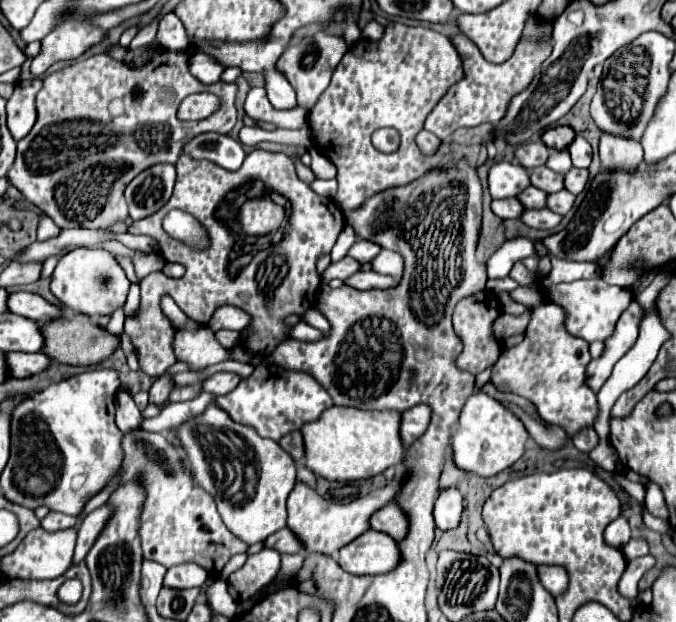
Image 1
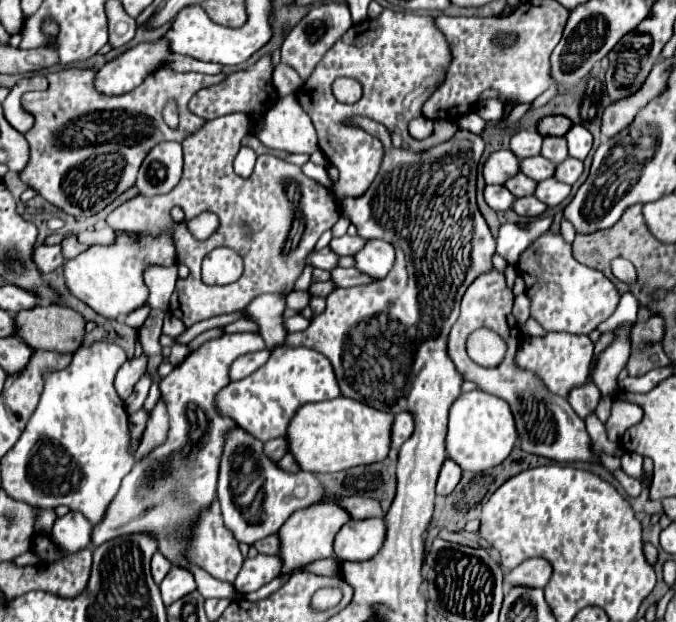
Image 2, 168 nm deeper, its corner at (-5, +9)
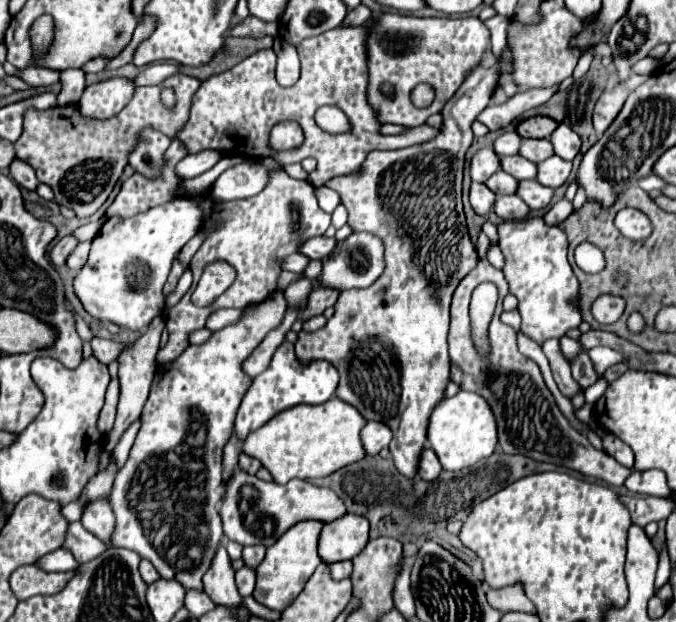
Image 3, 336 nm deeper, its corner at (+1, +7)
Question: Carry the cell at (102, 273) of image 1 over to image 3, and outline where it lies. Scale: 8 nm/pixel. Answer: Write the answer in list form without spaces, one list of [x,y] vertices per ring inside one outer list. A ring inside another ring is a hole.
[[[175,200],[131,218],[109,218],[93,240],[91,254],[73,280],[83,308],[97,320],[143,330],[165,308],[163,284],[175,254],[199,232],[201,210],[195,202]]]

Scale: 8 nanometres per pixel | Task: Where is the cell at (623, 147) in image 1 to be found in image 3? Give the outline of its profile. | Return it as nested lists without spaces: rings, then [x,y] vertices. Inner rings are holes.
[[[633,74],[629,80],[617,84],[611,92],[603,92],[603,96],[597,100],[595,112],[593,112],[593,126],[595,126],[597,134],[603,134],[605,128],[609,128],[609,124],[613,124],[613,120],[617,118],[617,112],[621,110],[621,104],[625,104],[625,96],[629,96],[629,92],[633,92],[637,86],[641,86],[647,78],[649,76]]]

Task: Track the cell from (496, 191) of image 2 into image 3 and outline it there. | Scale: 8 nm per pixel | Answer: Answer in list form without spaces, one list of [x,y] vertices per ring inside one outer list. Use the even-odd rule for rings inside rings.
[[[479,182],[471,184],[469,200],[471,200],[471,206],[477,214],[489,214],[491,208],[493,208],[495,198],[497,196],[493,192],[489,192],[489,188],[485,188],[485,184],[479,184]]]

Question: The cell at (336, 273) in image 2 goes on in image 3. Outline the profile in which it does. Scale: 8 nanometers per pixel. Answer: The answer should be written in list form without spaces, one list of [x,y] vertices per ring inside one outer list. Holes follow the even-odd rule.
[[[317,284],[317,288],[313,288],[311,296],[309,296],[309,304],[307,304],[307,310],[303,312],[303,320],[311,318],[311,316],[317,316],[321,314],[325,308],[333,306],[337,302],[341,292],[337,292],[337,288],[325,288],[321,284]]]

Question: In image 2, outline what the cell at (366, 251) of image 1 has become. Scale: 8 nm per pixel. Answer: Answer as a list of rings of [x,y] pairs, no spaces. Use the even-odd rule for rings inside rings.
[[[341,236],[341,238],[333,238],[329,242],[329,248],[337,254],[337,256],[351,256],[355,254],[355,250],[359,250],[359,246],[363,246],[363,238],[361,236]]]

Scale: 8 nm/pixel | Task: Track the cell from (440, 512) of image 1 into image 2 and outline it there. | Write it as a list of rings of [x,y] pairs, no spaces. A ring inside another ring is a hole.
[[[447,458],[441,466],[441,472],[439,472],[439,480],[437,480],[437,494],[439,496],[447,496],[455,490],[457,482],[461,478],[461,470],[459,466],[455,466],[455,462],[451,462],[451,458]]]

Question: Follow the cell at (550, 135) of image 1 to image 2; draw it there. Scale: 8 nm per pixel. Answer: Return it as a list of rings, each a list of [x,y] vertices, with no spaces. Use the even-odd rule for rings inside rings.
[[[545,116],[537,124],[537,132],[541,136],[565,136],[571,128],[571,120],[567,116]]]

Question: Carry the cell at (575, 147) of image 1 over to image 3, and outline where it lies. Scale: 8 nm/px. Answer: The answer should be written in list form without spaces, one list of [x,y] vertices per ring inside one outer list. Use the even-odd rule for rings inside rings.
[[[559,124],[559,128],[553,132],[551,140],[553,140],[555,154],[561,156],[563,160],[573,160],[579,154],[581,138],[573,130],[569,130],[565,124]]]

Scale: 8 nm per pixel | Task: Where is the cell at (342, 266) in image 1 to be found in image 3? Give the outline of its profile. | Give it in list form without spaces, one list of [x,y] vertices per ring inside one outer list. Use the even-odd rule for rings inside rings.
[[[297,252],[297,254],[291,254],[291,256],[287,256],[285,258],[285,270],[291,270],[291,272],[303,272],[305,268],[307,268],[307,264],[309,264],[309,258],[307,256],[303,256],[301,252]]]

